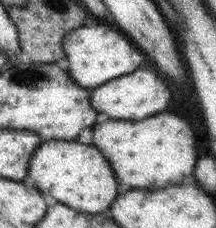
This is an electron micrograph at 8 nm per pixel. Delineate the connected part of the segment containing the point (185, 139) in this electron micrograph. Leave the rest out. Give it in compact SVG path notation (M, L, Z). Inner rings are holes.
M158 113L139 121L101 118L92 125L91 145L109 157L122 189L161 189L179 185L197 163L197 139L191 123L175 113Z

